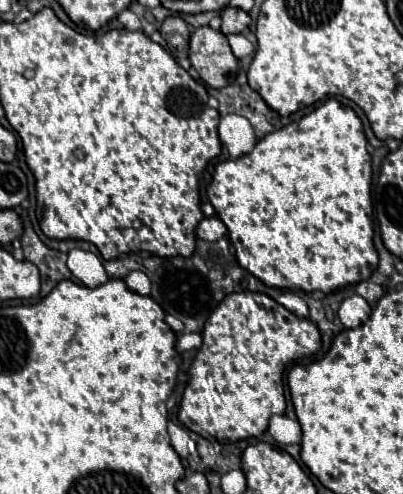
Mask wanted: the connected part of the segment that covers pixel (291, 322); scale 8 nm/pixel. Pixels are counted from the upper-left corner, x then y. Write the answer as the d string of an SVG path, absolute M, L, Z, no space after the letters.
M261 292L229 294L209 316L203 328L203 346L199 348L191 370L189 382L179 406L179 422L191 432L207 440L245 440L261 436L273 414L285 414L285 388L283 370L287 364L313 356L321 348L321 332L309 318L299 318L285 306Z

